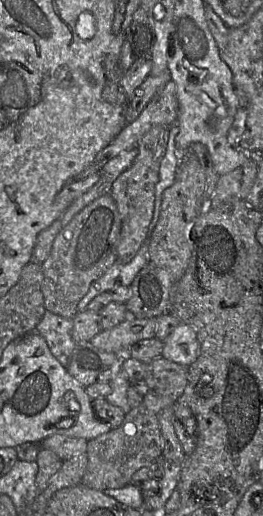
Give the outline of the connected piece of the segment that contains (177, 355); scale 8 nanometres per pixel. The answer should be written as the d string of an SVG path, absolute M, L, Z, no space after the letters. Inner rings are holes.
M181 323L163 341L162 357L185 367L194 363L199 354L196 331L187 324Z

